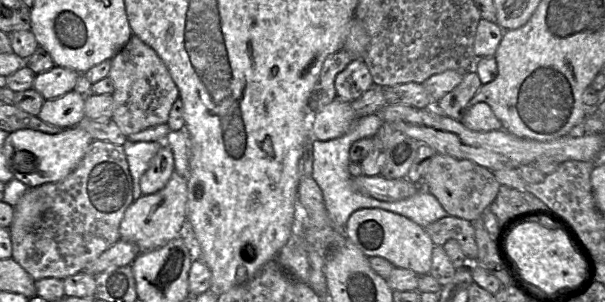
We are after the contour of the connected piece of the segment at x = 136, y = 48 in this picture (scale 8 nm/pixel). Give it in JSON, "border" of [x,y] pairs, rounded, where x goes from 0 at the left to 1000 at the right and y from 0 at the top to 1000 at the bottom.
{"border":[[[220,116],[185,192],[179,255],[188,278],[183,397],[205,447],[212,454],[240,427],[276,411],[296,301],[274,215],[250,156]]]}

